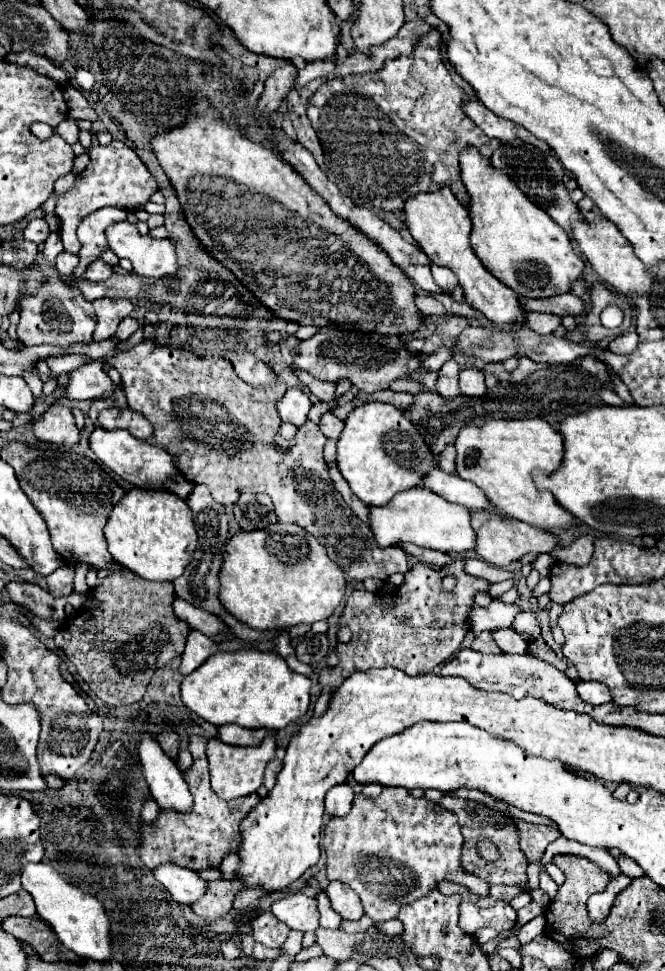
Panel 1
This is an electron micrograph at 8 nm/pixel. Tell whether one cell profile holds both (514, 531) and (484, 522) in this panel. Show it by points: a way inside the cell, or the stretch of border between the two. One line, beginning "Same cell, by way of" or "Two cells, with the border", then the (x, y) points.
Same cell, by way of (499, 528)

